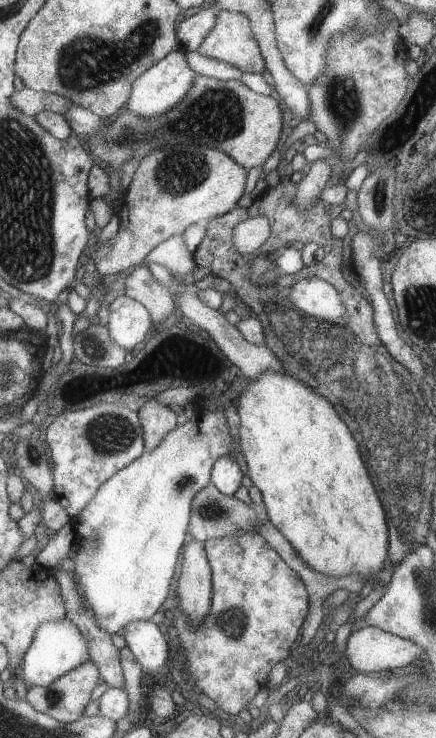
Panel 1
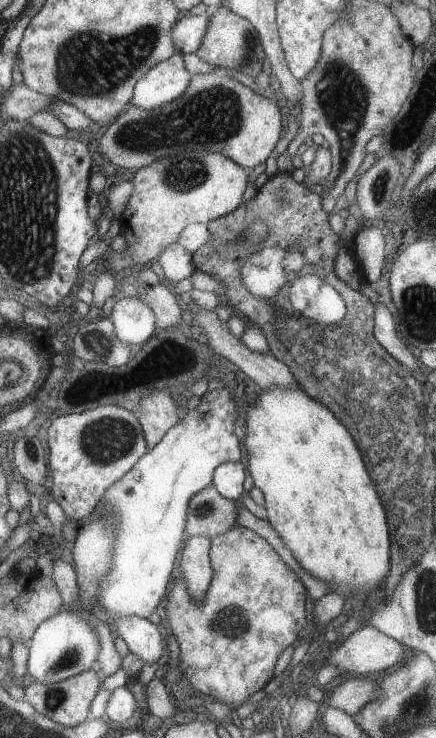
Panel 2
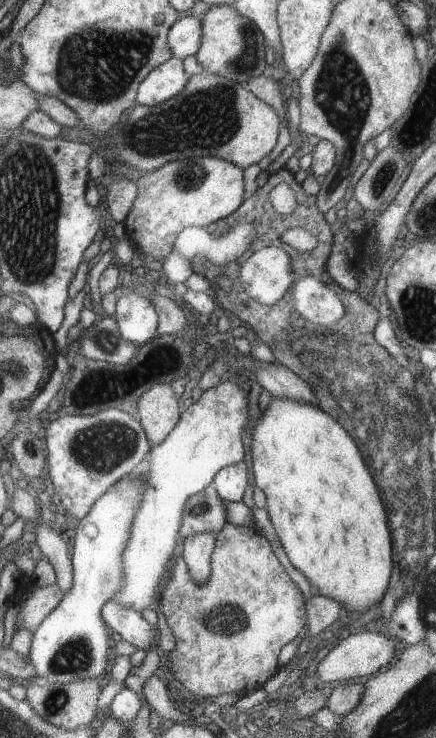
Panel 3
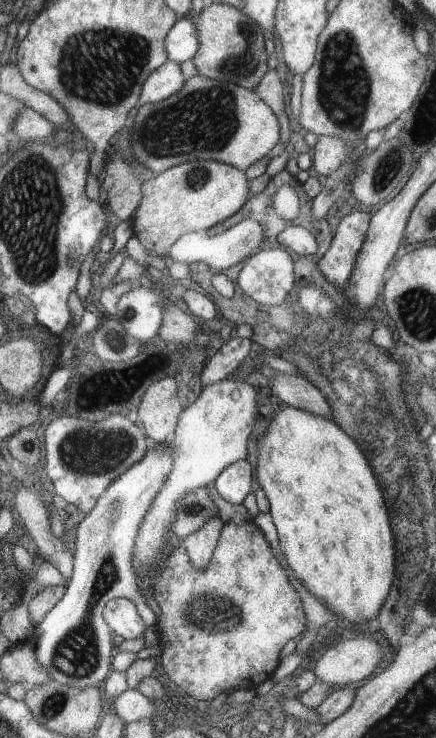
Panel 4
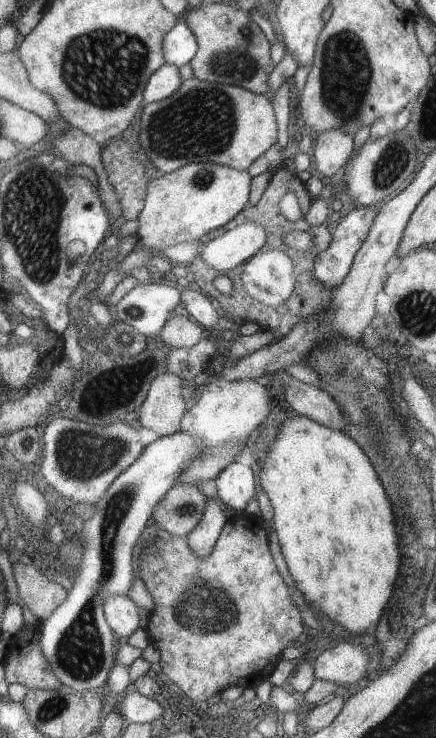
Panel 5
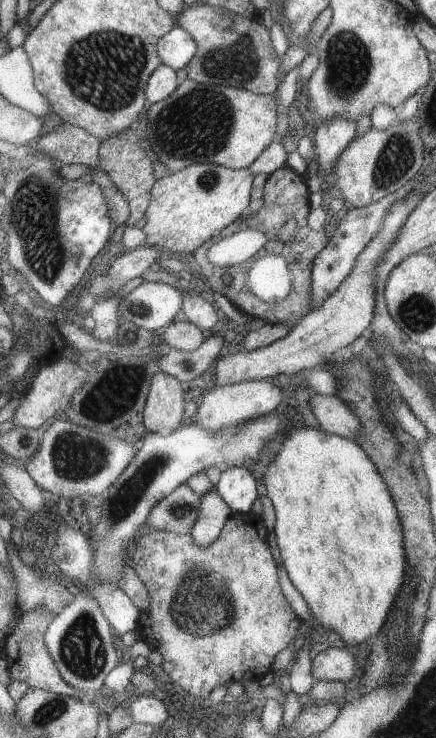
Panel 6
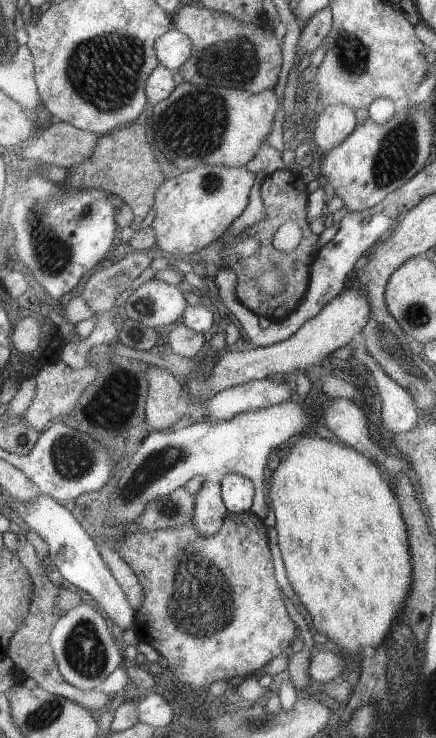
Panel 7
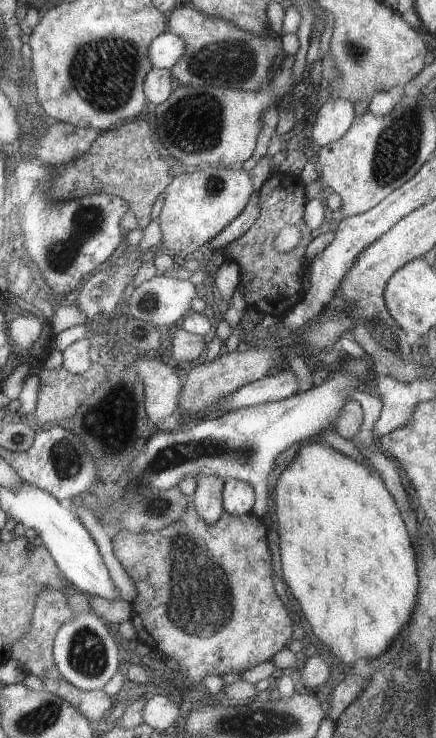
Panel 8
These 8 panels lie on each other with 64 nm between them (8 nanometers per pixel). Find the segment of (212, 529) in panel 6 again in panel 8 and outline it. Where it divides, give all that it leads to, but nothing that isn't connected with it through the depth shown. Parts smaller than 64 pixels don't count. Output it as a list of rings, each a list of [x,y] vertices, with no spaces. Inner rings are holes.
[[[197,475],[196,486],[192,492],[191,506],[203,522],[215,524],[224,513],[222,503],[223,478],[211,475]]]

